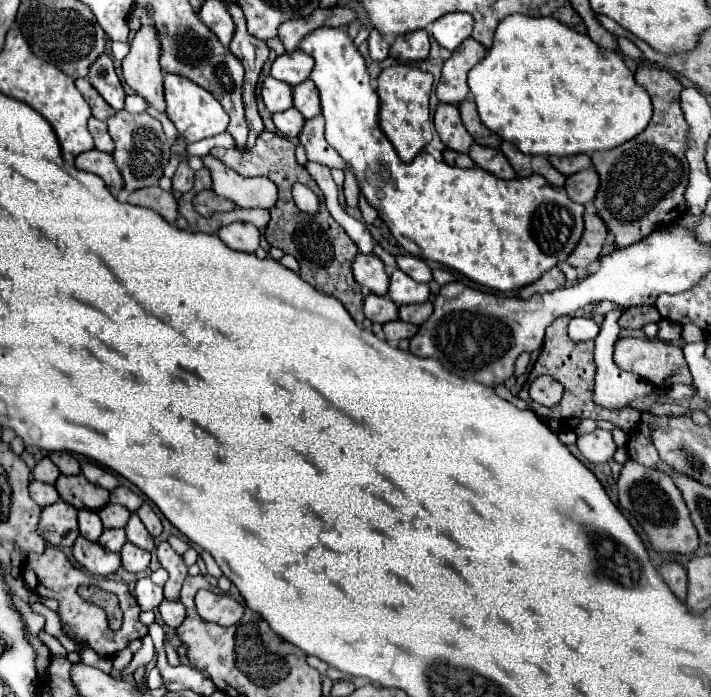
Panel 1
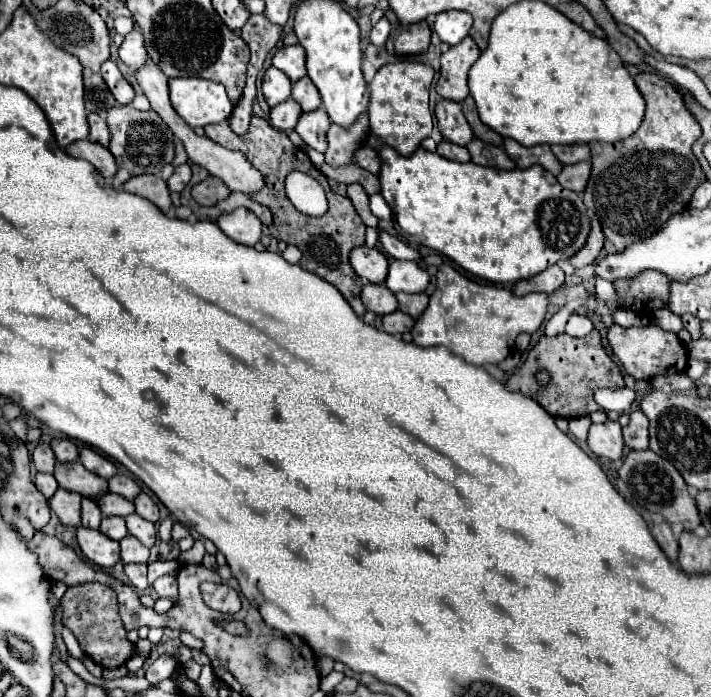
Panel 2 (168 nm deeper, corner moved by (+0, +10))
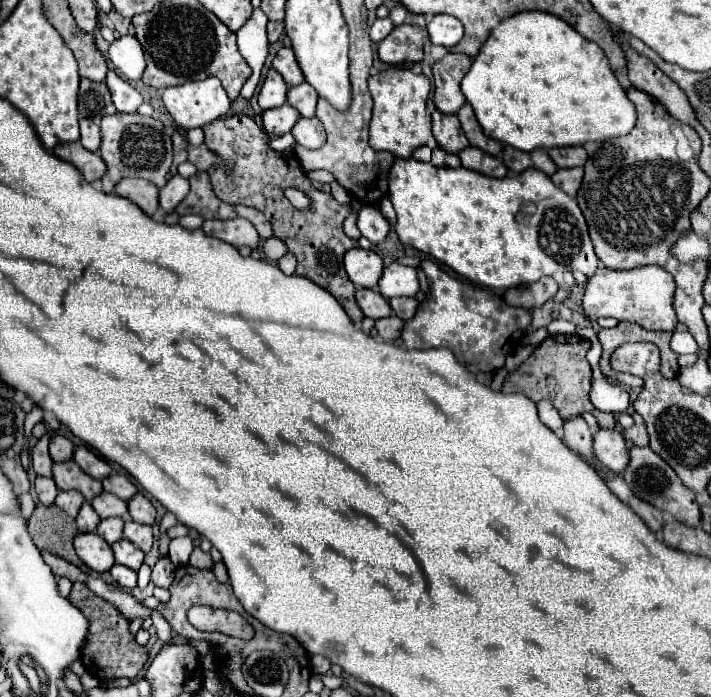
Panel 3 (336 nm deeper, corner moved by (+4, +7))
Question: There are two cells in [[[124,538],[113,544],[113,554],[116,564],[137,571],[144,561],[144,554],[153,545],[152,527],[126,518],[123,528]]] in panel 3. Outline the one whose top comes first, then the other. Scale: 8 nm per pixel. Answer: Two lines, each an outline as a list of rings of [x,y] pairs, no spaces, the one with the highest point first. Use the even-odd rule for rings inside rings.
[[[130,517],[126,518],[124,528],[124,539],[131,541],[131,544],[135,544],[140,551],[144,551],[144,554],[151,550],[153,545],[152,527],[132,521]]]
[[[121,539],[112,546],[116,564],[128,567],[137,571],[141,568],[144,561],[144,551],[140,551],[135,544],[131,544],[128,539]]]

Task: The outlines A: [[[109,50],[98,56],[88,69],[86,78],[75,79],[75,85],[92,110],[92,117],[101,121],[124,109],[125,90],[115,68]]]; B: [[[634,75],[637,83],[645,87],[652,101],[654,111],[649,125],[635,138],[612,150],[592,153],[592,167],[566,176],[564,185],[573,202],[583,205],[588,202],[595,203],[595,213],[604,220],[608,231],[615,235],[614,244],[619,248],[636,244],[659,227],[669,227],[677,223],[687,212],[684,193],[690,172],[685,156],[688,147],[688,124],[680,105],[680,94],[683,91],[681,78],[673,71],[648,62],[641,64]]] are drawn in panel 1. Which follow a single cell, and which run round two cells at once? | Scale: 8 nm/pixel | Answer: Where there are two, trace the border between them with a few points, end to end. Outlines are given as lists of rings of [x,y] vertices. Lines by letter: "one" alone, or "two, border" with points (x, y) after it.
A: two, border (85, 79), (100, 95), (115, 111)
B: two, border (592, 167), (597, 172), (599, 178), (594, 201)

